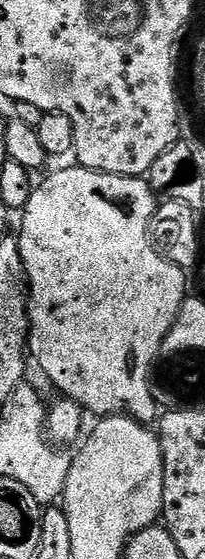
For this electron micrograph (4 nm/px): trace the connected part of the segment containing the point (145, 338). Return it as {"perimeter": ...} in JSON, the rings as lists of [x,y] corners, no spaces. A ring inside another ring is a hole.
{"perimeter":[[[70,164],[66,170],[57,170],[45,183],[33,191],[31,200],[19,218],[21,234],[16,235],[21,259],[25,265],[25,276],[29,284],[29,344],[28,353],[41,365],[41,370],[61,389],[60,393],[72,402],[81,405],[82,410],[90,415],[108,416],[110,414],[127,414],[136,422],[152,423],[158,417],[157,402],[153,399],[153,390],[149,387],[149,373],[153,370],[153,361],[161,354],[161,345],[170,328],[179,316],[182,304],[185,303],[186,271],[180,270],[170,262],[156,246],[151,237],[153,214],[159,205],[158,195],[144,177],[128,178],[118,174],[100,174],[87,170],[84,166]]]}

